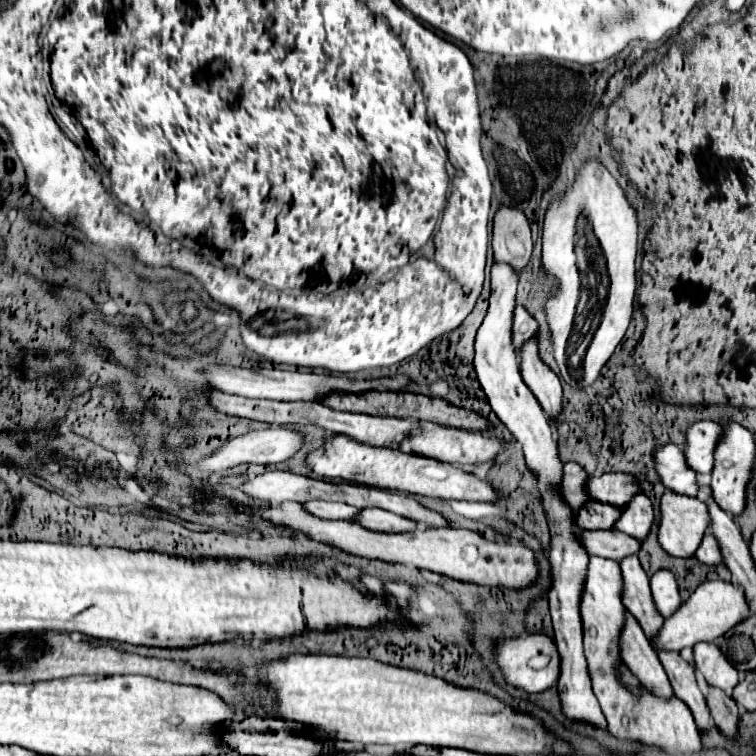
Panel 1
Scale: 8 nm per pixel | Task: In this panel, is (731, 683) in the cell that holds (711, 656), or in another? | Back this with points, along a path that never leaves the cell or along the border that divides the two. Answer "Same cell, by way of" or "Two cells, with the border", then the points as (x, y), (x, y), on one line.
Same cell, by way of (725, 670)

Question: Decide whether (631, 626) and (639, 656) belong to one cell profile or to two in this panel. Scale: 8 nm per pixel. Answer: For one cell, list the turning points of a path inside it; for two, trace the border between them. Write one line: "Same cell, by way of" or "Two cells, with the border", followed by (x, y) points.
Same cell, by way of (632, 642)

